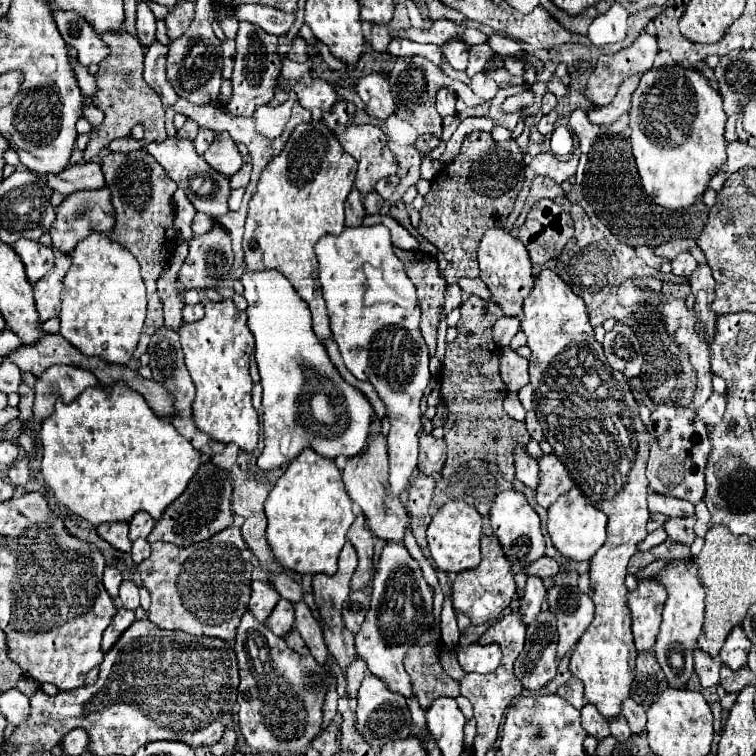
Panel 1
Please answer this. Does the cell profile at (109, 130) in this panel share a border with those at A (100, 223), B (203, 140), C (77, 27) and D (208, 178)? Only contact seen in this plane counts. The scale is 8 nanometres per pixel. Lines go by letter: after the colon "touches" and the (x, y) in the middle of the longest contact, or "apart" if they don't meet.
A: apart
B: apart
C: touches (107, 47)
D: touches (156, 141)

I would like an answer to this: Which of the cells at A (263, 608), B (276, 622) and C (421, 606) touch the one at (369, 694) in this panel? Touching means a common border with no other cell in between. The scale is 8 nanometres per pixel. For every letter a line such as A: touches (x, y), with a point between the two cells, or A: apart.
A: apart
B: apart
C: touches (386, 685)

